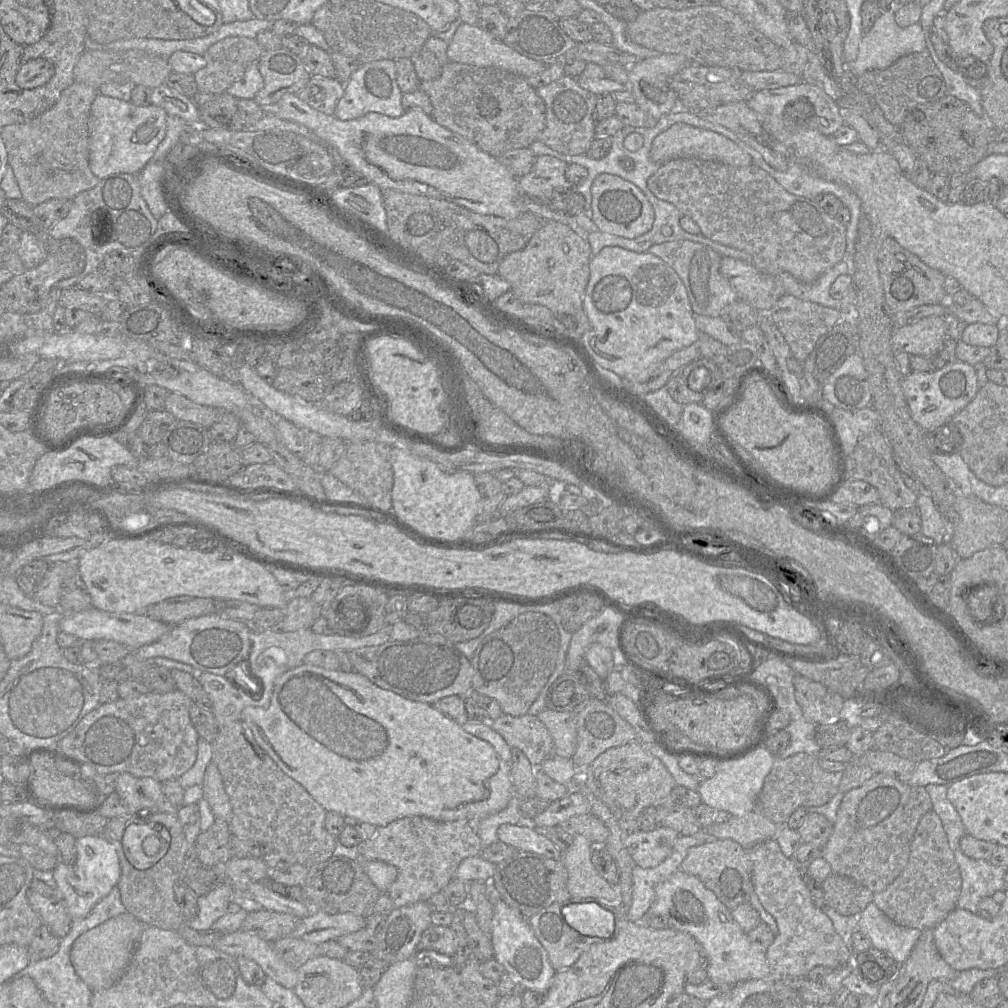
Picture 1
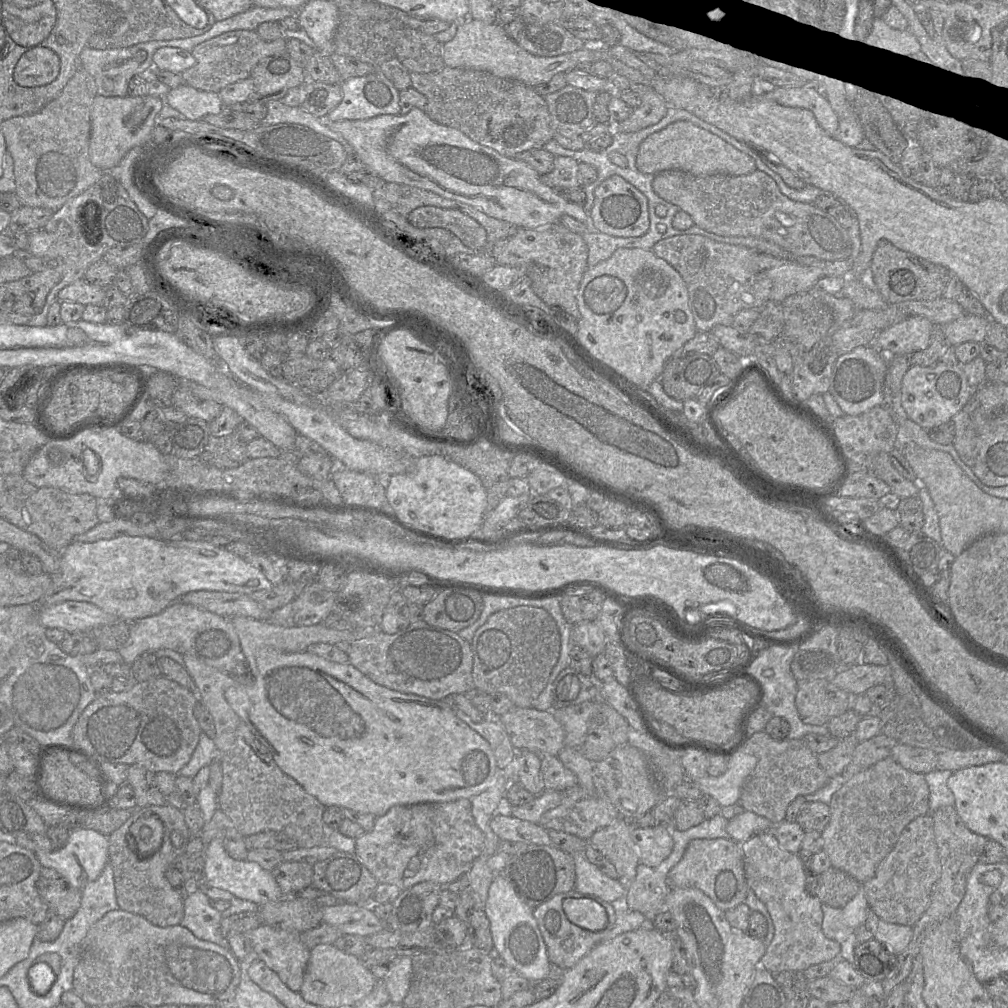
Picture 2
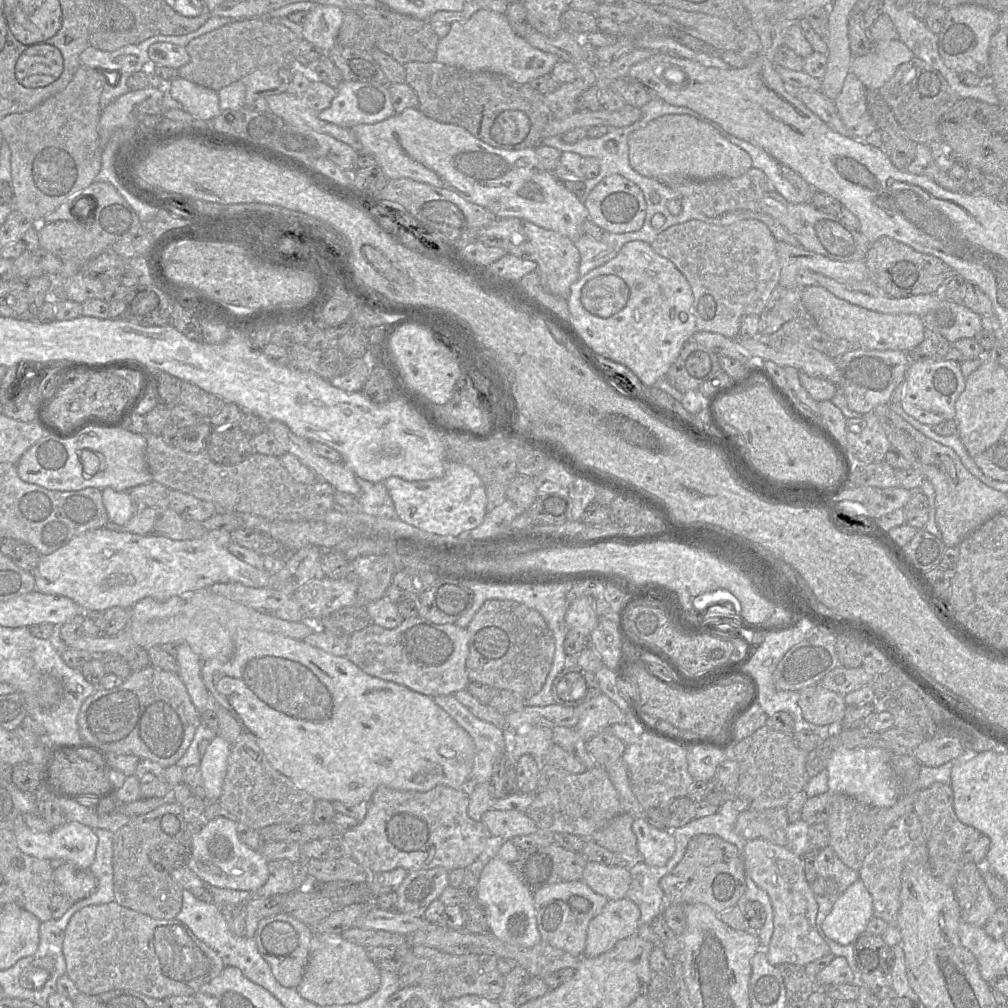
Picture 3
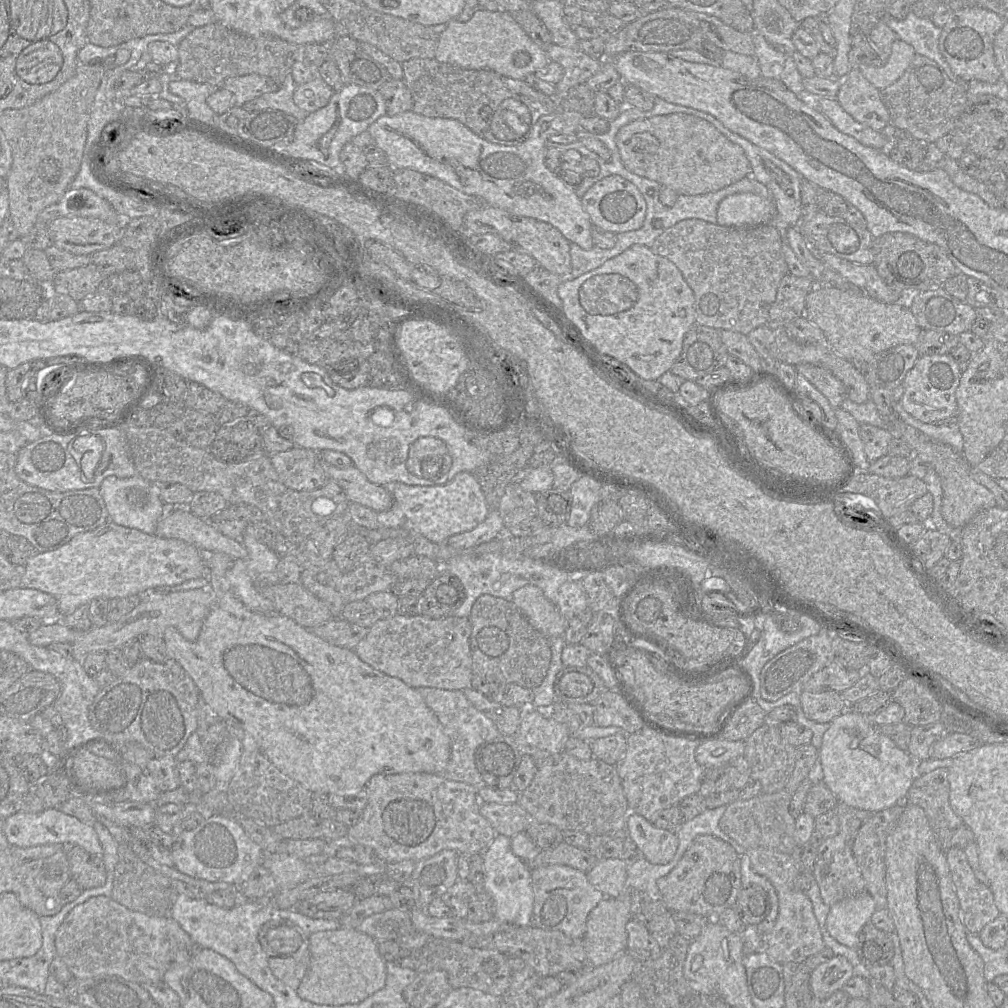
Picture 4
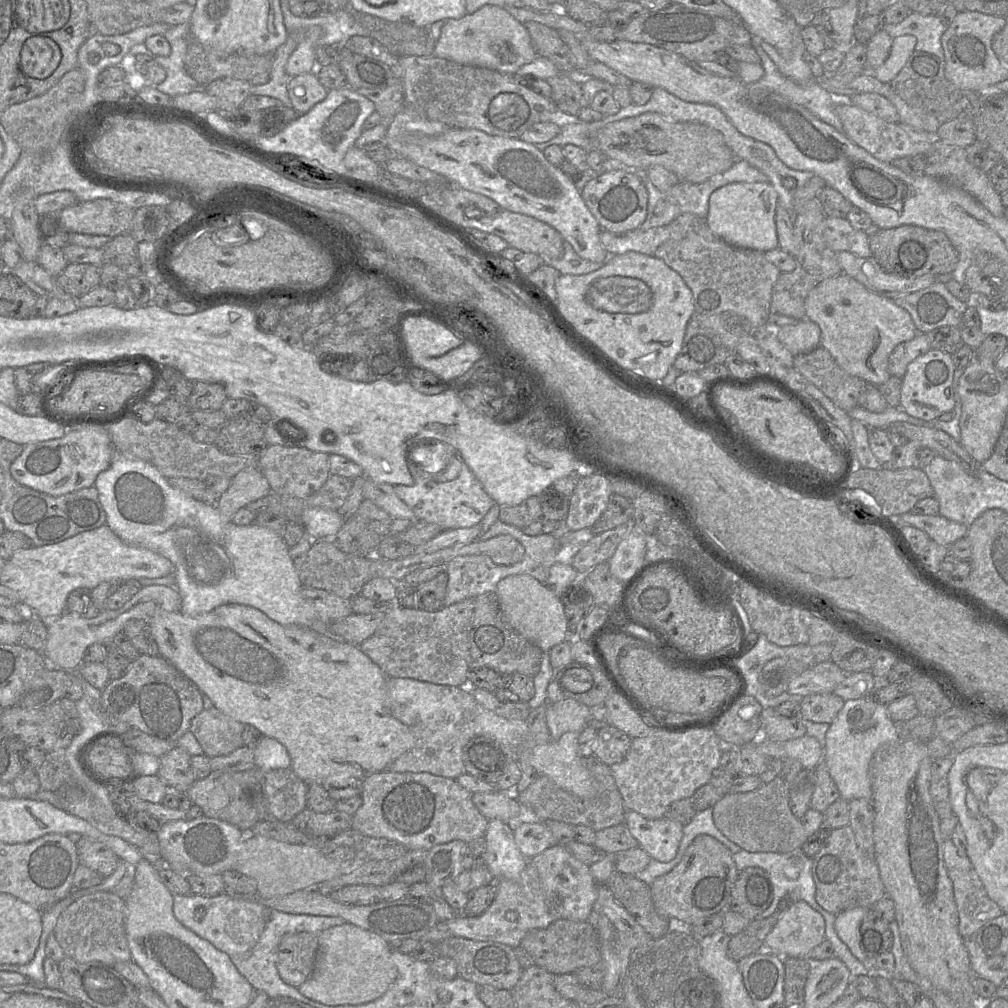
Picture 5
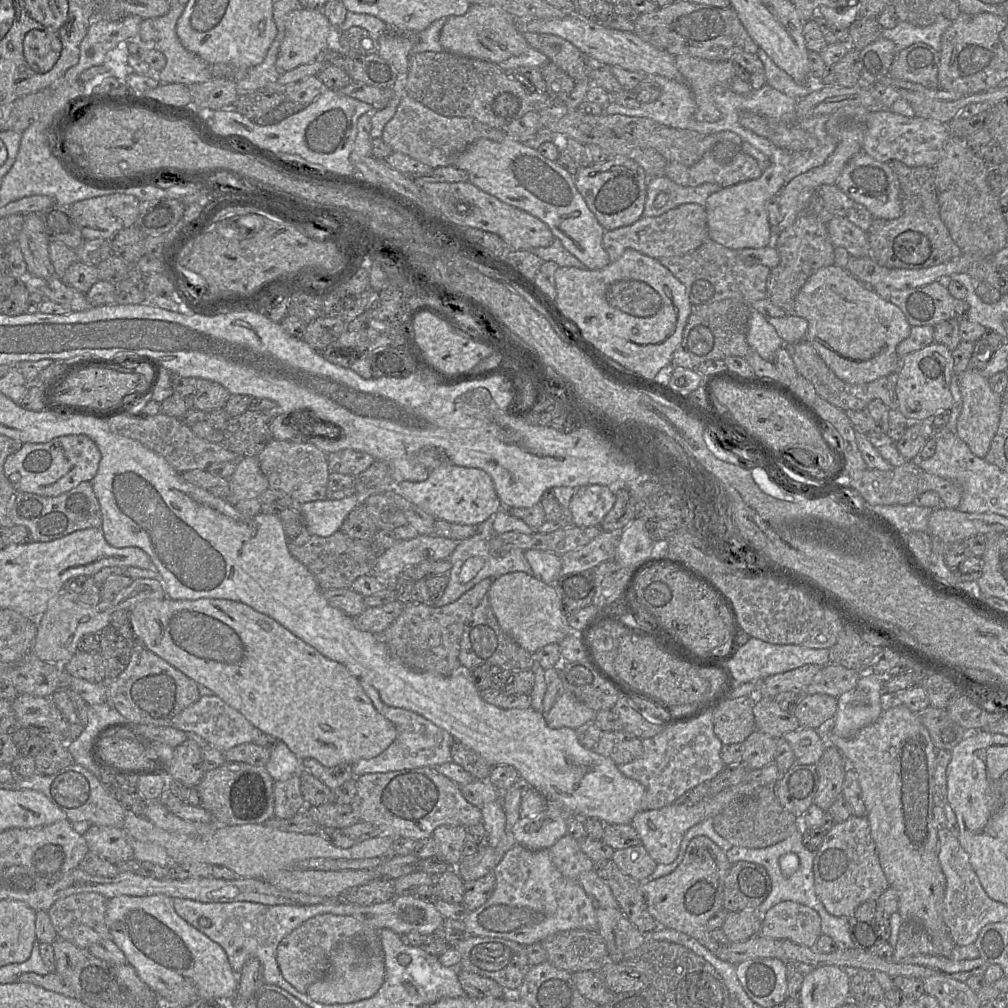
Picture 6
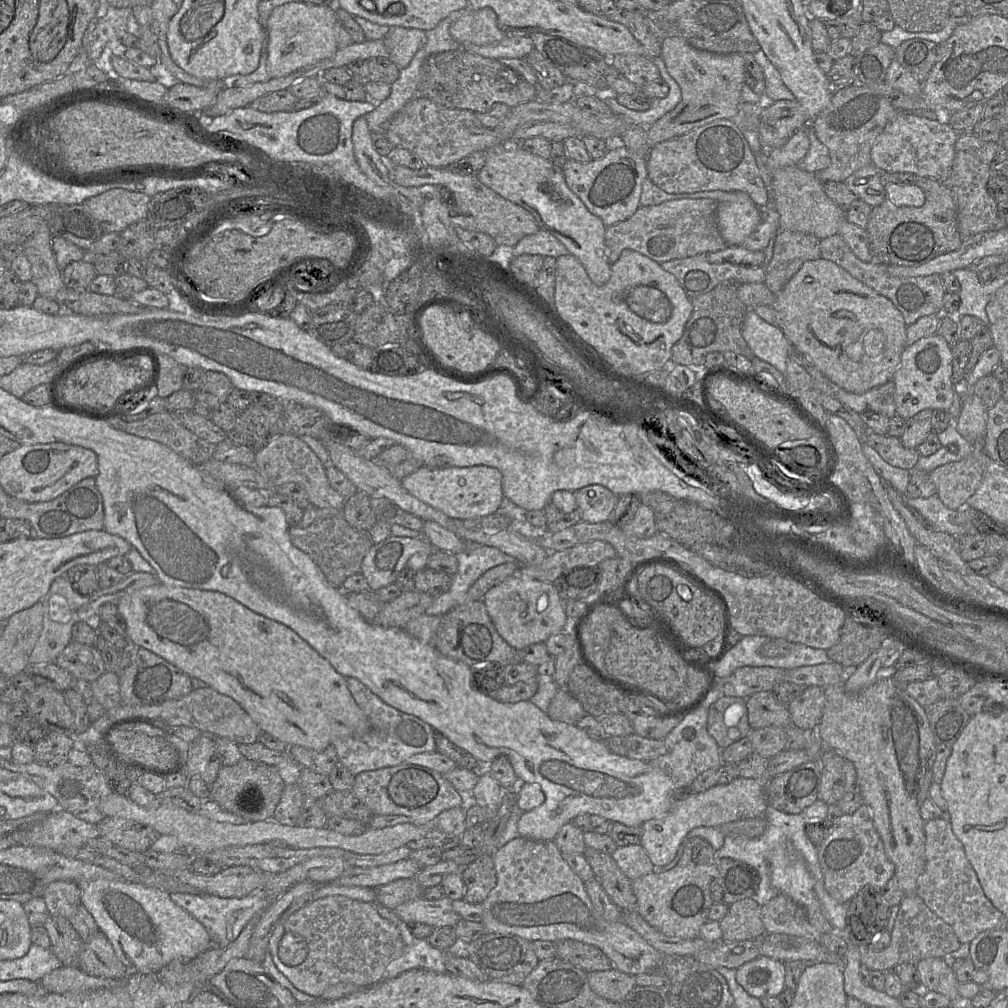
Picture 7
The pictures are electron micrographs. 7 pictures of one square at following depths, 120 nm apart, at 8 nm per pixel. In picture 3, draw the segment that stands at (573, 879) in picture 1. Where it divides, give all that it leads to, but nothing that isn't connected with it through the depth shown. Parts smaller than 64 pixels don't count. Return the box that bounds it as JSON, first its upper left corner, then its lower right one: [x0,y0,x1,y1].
[581,861,631,900]

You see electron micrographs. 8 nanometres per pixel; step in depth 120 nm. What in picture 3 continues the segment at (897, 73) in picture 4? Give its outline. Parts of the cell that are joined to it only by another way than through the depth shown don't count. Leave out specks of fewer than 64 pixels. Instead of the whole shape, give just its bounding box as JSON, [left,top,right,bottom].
[851,39,914,90]

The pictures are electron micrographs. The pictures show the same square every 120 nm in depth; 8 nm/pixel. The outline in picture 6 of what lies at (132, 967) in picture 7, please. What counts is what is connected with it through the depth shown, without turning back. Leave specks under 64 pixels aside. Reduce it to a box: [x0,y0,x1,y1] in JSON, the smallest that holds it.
[105,894,239,1007]

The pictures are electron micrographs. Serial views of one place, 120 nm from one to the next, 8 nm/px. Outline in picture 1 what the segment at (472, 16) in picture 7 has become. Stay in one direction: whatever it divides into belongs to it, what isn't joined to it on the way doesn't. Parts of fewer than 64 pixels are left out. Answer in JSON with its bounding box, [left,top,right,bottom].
[447,23,551,78]

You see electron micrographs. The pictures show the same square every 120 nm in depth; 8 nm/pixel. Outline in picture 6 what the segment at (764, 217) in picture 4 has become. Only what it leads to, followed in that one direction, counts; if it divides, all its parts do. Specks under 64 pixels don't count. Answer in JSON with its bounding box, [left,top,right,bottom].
[706,163,785,250]

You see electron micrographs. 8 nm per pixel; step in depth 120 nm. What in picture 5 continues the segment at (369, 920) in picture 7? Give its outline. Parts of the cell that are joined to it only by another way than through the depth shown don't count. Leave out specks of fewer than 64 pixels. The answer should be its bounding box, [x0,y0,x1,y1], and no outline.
[276,932,318,988]

